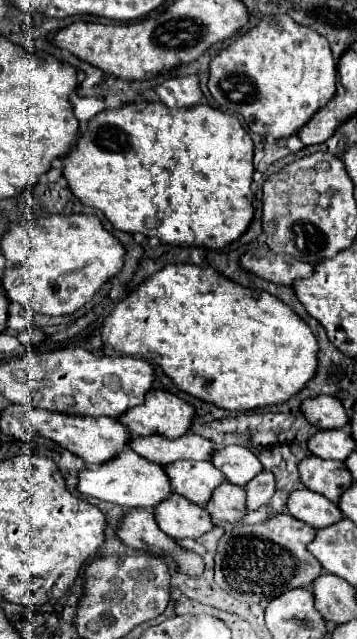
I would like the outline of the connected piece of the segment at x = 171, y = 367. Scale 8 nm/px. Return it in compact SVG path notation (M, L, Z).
M166 265L148 277L104 319L100 335L124 355L158 363L178 389L228 411L286 403L318 369L318 341L286 303L198 265Z

